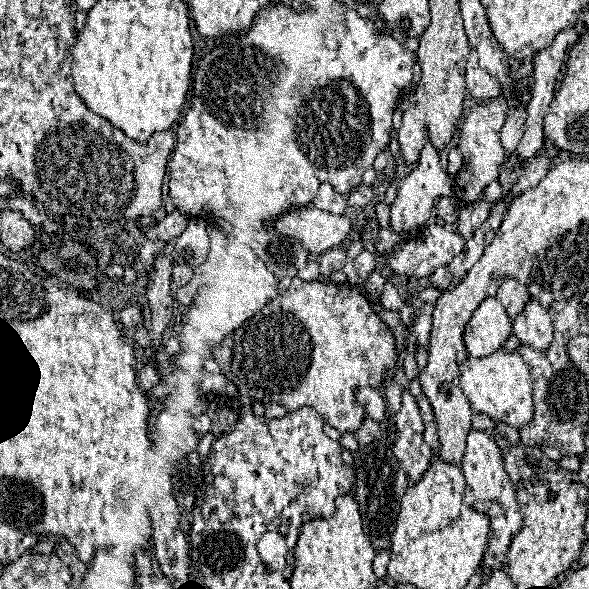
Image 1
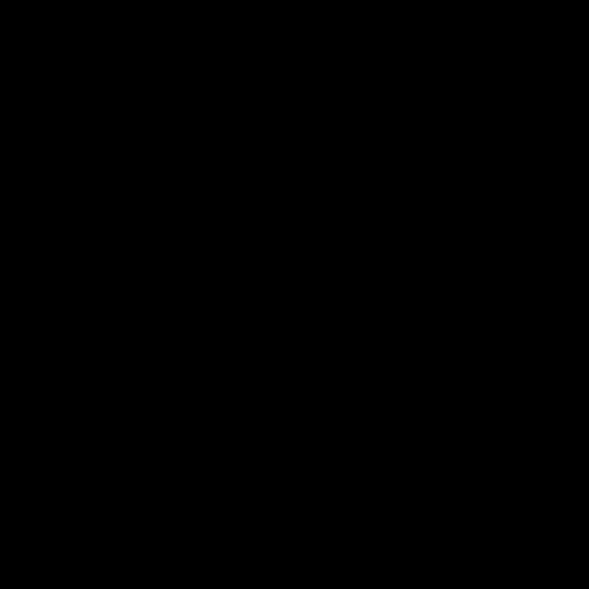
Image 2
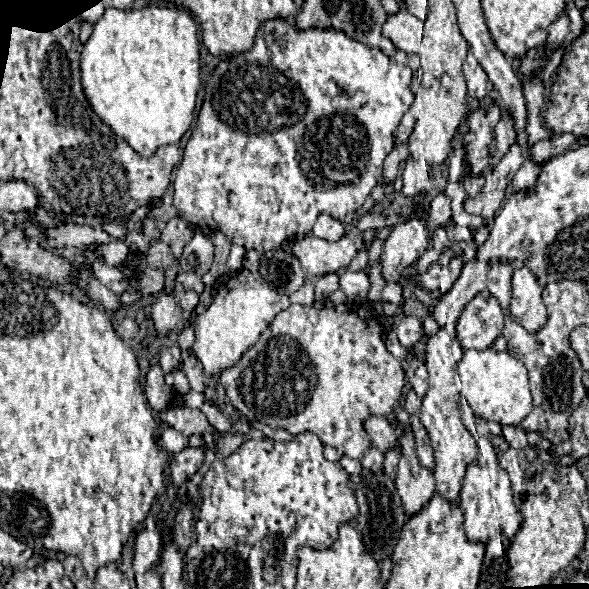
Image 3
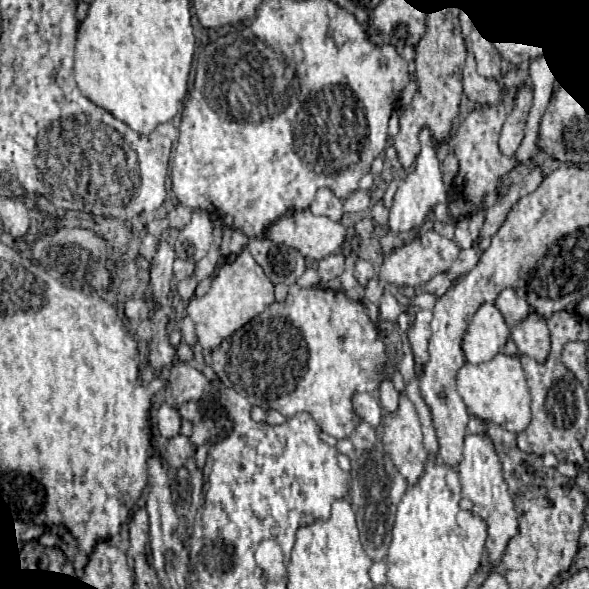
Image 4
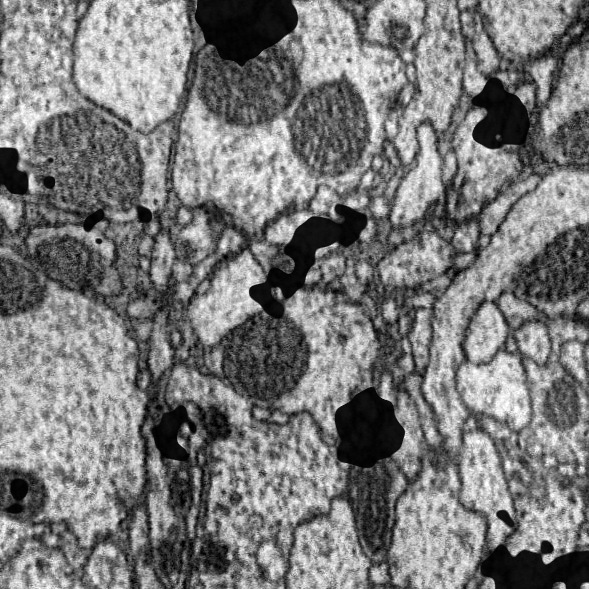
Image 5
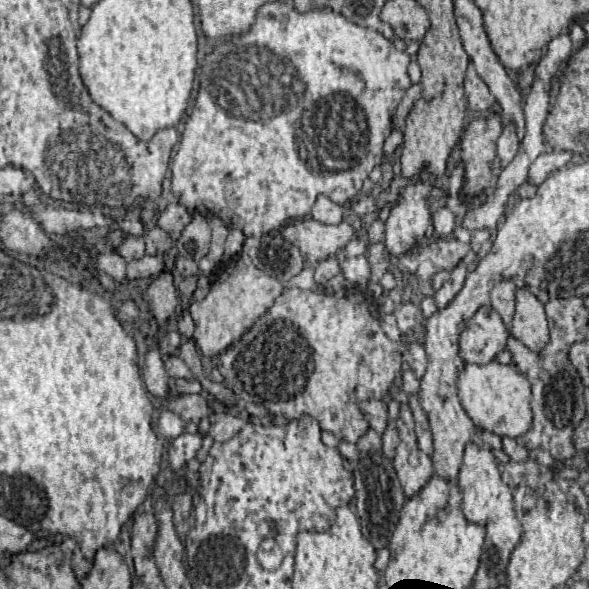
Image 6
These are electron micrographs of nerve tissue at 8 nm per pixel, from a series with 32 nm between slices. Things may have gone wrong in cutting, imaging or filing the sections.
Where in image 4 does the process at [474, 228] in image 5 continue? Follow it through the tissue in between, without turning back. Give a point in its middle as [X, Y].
[467, 228]

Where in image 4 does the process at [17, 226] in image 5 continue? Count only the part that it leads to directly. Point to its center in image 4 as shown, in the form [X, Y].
[15, 216]

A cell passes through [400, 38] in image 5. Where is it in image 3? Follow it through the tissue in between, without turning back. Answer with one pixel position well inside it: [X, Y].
[411, 37]

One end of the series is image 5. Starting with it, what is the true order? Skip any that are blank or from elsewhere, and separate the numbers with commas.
5, 4, 1, 6, 3

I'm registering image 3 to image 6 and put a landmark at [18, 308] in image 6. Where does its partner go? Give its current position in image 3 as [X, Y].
[19, 323]

